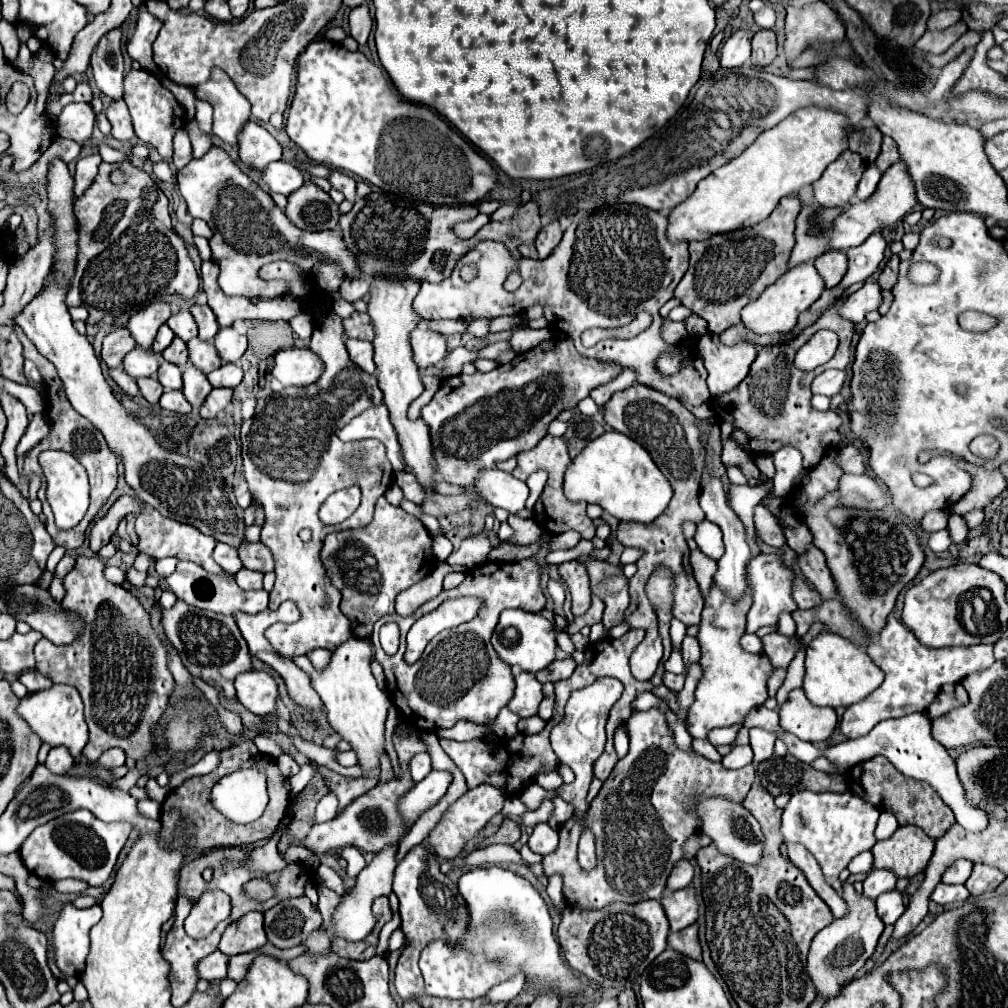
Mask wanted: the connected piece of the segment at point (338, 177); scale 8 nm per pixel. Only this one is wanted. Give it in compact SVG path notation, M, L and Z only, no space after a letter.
M332 170L332 174L330 174L328 180L330 180L330 184L332 184L336 190L340 190L340 192L344 194L344 198L346 198L348 202L354 202L354 200L356 200L356 182L354 182L352 176L342 174L342 172L338 172L338 170Z

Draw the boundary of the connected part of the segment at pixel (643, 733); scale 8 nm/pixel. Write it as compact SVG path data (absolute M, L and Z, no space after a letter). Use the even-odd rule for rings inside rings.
M658 710L634 712L626 726L630 752L626 758L618 760L610 778L592 800L584 814L586 824L578 824L576 816L564 822L558 830L560 844L556 852L542 860L546 876L556 872L562 874L564 898L570 906L598 910L616 900L634 904L660 898L674 862L682 858L682 844L700 828L698 818L684 810L684 804L690 802L688 798L698 794L700 798L724 796L742 802L752 786L750 778L754 782L752 764L738 770L726 770L720 762L712 762L692 748L680 750L664 714ZM584 826L590 828L596 838L598 864L594 870L582 870L576 858L580 830Z

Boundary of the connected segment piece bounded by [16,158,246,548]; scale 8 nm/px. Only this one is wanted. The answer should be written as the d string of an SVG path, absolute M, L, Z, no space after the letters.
M54 158L50 162L50 168L48 168L48 182L46 182L46 192L48 192L48 212L50 212L50 218L54 222L54 242L56 242L56 252L54 252L54 262L52 262L52 276L50 276L50 282L48 286L42 288L40 296L36 296L18 316L16 316L16 324L22 326L22 330L26 332L26 336L34 342L34 346L38 348L38 352L48 358L56 370L58 370L58 376L62 378L64 382L64 388L66 388L66 396L72 404L72 408L82 414L84 418L88 418L92 424L96 424L96 428L104 434L104 438L108 440L108 446L118 454L118 458L124 462L124 474L126 474L126 482L134 488L134 494L136 498L140 498L144 504L156 508L162 516L166 518L174 518L178 522L184 522L184 524L190 524L194 528L198 528L202 534L208 534L212 536L214 540L220 540L220 542L226 542L226 544L232 544L232 546L240 546L244 542L244 510L236 504L236 498L234 498L234 492L232 492L232 486L228 490L222 474L210 466L202 466L194 460L188 460L188 456L182 456L178 452L170 452L170 450L164 450L162 446L158 446L156 438L152 436L152 432L142 424L142 422L136 422L132 416L126 414L126 410L122 408L122 404L114 398L108 382L104 380L102 376L102 370L100 370L100 360L96 358L94 350L92 350L92 344L86 340L86 336L82 336L72 320L70 320L70 312L68 312L68 306L66 306L66 292L68 292L68 284L72 280L72 272L76 268L76 254L78 254L78 220L74 216L74 198L72 198L72 184L74 184L74 178L70 176L68 166L64 160L60 158Z

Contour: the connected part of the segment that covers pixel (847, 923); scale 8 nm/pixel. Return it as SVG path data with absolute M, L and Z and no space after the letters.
M848 882L844 884L844 900L848 902L848 908L850 908L848 916L842 920L834 920L830 926L826 926L822 932L818 932L816 938L812 940L812 946L808 952L806 972L816 988L816 994L824 1000L836 998L840 994L840 988L844 988L850 980L854 980L856 972L874 954L878 938L884 930L884 924L876 914L874 900L868 900L862 894L856 894L852 884L848 884Z

